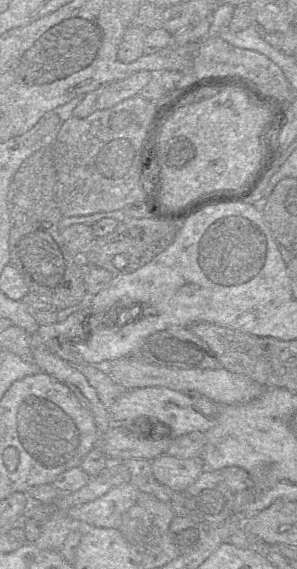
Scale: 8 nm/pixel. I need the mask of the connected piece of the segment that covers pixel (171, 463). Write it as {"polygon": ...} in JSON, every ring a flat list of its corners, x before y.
{"polygon":[[167,454,151,462,156,480,174,492,185,491,206,469,201,459,181,459]]}

